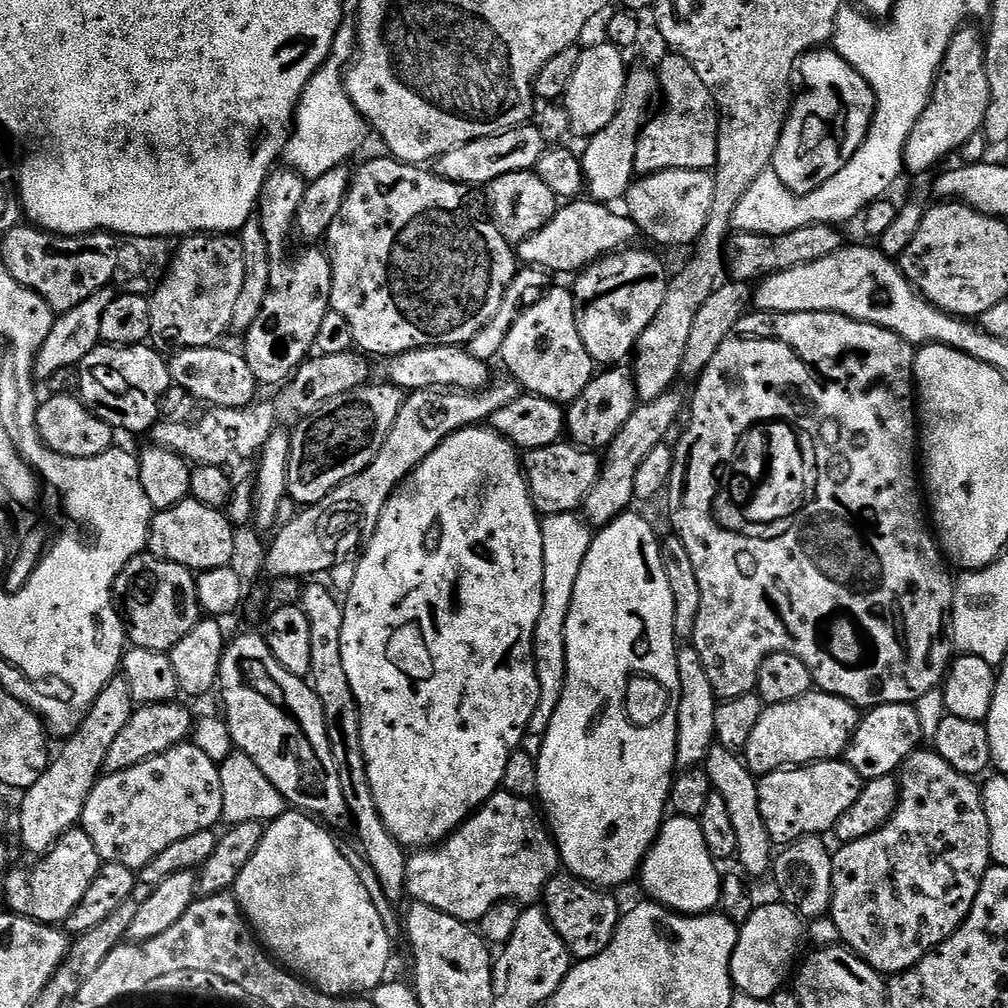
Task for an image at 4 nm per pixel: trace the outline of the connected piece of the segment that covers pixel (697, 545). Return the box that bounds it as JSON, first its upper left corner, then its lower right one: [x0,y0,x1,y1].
[666,311,954,710]

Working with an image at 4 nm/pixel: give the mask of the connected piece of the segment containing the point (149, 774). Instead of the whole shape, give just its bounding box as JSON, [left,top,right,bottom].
[80,742,222,870]

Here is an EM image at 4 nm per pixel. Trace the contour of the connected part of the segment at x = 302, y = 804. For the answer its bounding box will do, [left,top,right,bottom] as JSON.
[219,631,349,826]

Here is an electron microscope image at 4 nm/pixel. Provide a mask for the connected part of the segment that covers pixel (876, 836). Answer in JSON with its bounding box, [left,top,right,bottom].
[830,750,993,974]

